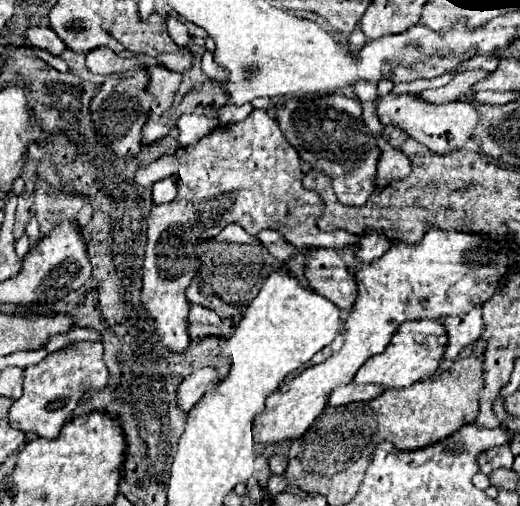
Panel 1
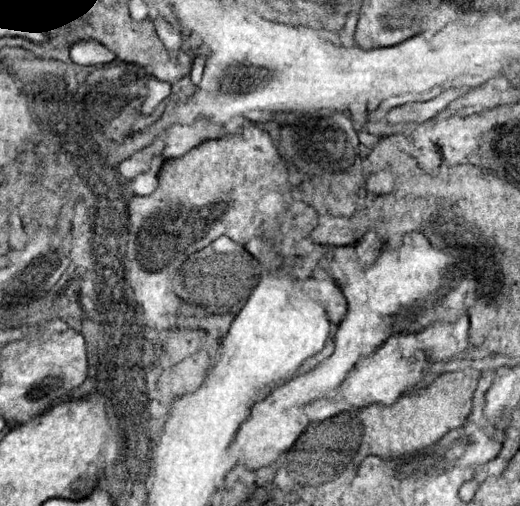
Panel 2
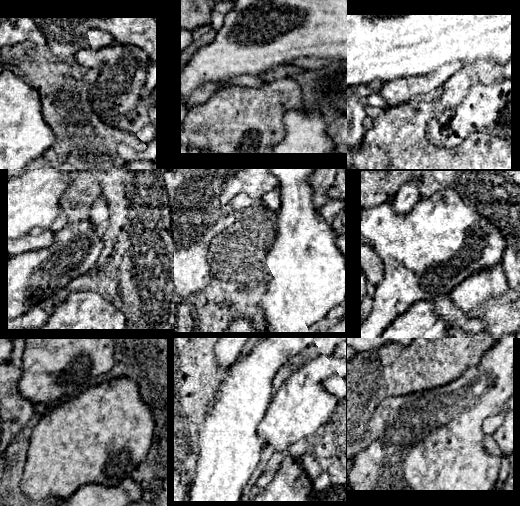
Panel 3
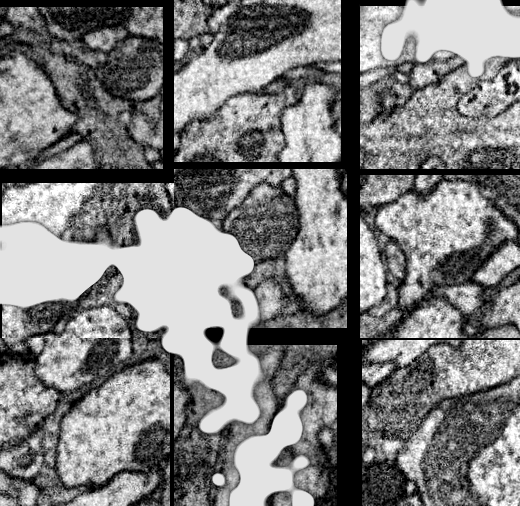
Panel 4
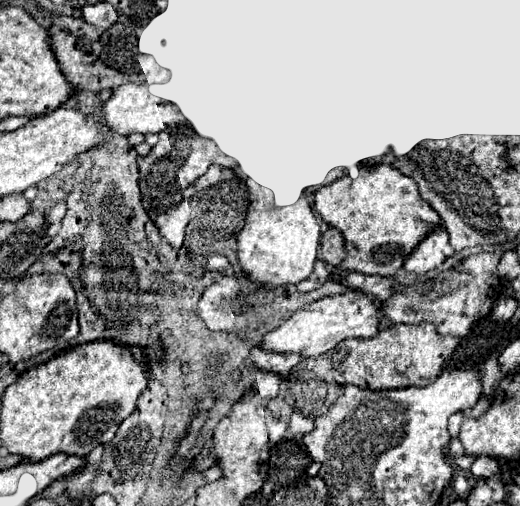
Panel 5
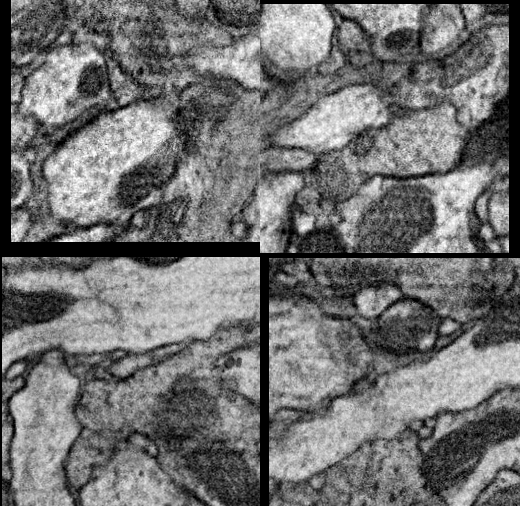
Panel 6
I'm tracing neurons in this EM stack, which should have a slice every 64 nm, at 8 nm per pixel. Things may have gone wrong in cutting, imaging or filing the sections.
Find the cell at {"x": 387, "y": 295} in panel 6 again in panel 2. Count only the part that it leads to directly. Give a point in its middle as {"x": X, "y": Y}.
{"x": 87, "y": 52}

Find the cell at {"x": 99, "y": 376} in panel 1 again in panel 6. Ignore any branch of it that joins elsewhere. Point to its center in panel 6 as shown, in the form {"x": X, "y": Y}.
{"x": 74, "y": 79}

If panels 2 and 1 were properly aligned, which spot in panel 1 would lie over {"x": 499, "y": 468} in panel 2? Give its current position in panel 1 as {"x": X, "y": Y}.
{"x": 513, "y": 454}

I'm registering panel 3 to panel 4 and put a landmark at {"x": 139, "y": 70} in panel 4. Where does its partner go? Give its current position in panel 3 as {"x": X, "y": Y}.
{"x": 123, "y": 76}

